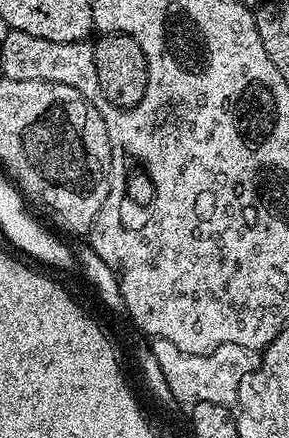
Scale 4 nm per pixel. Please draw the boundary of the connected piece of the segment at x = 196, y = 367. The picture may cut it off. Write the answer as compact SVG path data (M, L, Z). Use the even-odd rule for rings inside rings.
M169 343L155 344L161 372L166 372L167 379L181 399L203 399L212 405L224 405L233 408L238 401L240 381L248 377L258 365L259 352L244 345L220 345L215 351L203 355L201 359L186 358L179 354Z

